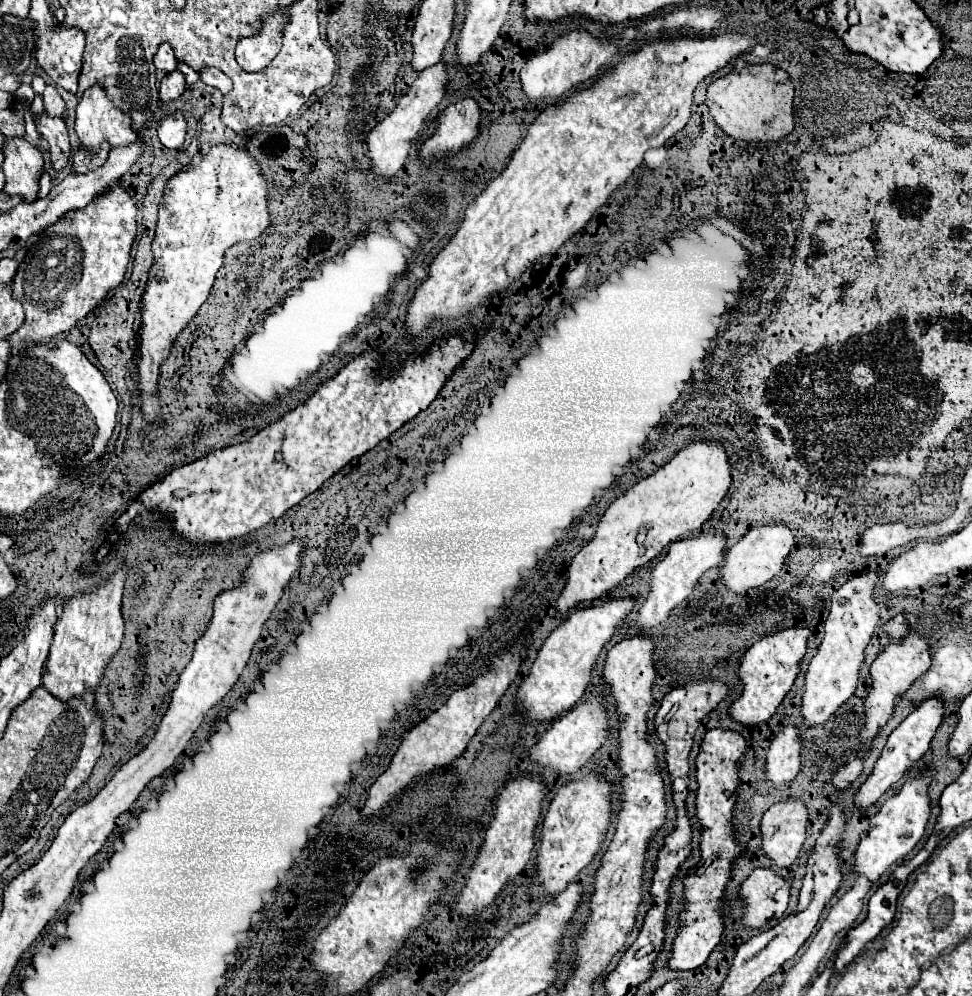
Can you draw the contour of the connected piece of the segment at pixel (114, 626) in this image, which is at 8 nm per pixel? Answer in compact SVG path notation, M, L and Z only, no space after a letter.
M122 562L110 578L84 594L78 594L64 602L58 622L54 626L54 640L50 646L48 674L42 678L42 686L48 688L58 700L70 700L74 696L82 696L86 688L96 688L102 680L104 668L110 662L110 656L120 648L124 634L122 620L122 590L126 580L126 566Z

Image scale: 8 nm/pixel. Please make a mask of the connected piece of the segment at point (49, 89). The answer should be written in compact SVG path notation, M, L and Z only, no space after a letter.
M46 86L44 90L44 112L48 116L62 116L64 118L64 100L58 96L54 86Z

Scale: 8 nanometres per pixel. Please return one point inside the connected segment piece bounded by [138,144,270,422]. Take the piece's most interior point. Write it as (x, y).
(219, 199)

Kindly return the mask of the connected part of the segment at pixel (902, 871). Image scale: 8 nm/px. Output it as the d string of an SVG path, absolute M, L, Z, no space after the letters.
M920 852L920 854L916 854L912 860L906 860L904 864L900 864L900 866L894 870L894 874L890 876L890 880L888 880L884 886L880 886L880 888L876 890L876 894L869 900L866 920L864 920L858 928L854 928L854 930L848 932L846 944L842 944L840 950L838 950L838 958L836 958L836 962L834 962L836 972L842 972L842 970L858 956L858 952L864 948L864 944L870 942L872 938L876 938L876 936L880 934L880 930L882 930L884 926L888 926L888 924L894 920L898 894L900 894L900 892L904 890L904 886L908 884L908 876L910 876L926 858L928 858L928 852Z

